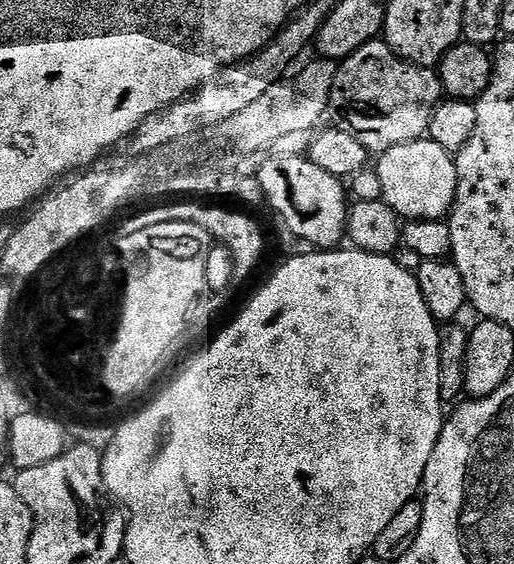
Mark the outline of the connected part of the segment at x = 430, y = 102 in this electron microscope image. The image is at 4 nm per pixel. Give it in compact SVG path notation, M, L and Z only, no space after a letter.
M380 38L366 42L358 50L354 50L354 54L339 61L338 65L326 115L331 127L346 130L346 134L354 134L354 138L358 138L358 142L362 142L362 146L366 146L372 154L385 152L402 142L419 140L427 133L432 111L445 95L436 68L423 68L406 62L402 57L395 56L390 45Z

